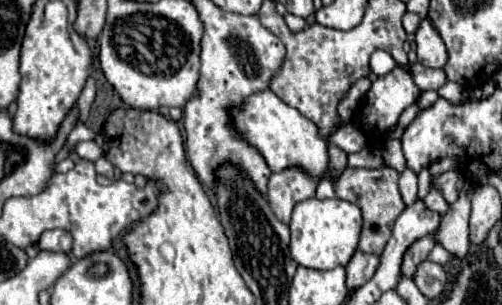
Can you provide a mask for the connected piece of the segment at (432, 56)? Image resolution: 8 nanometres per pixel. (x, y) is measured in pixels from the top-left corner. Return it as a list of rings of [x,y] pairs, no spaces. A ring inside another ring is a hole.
[[[428,17],[422,19],[416,31],[416,55],[418,63],[422,63],[424,67],[444,67],[446,63],[446,47]]]

